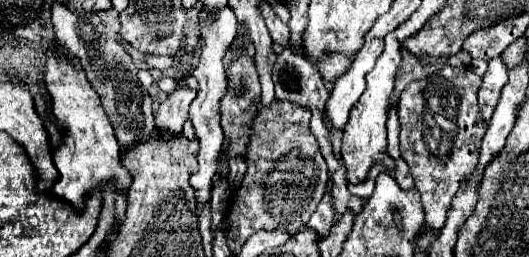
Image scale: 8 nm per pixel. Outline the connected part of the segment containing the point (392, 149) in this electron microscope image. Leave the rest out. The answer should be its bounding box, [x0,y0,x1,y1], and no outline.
[386,106,401,160]

